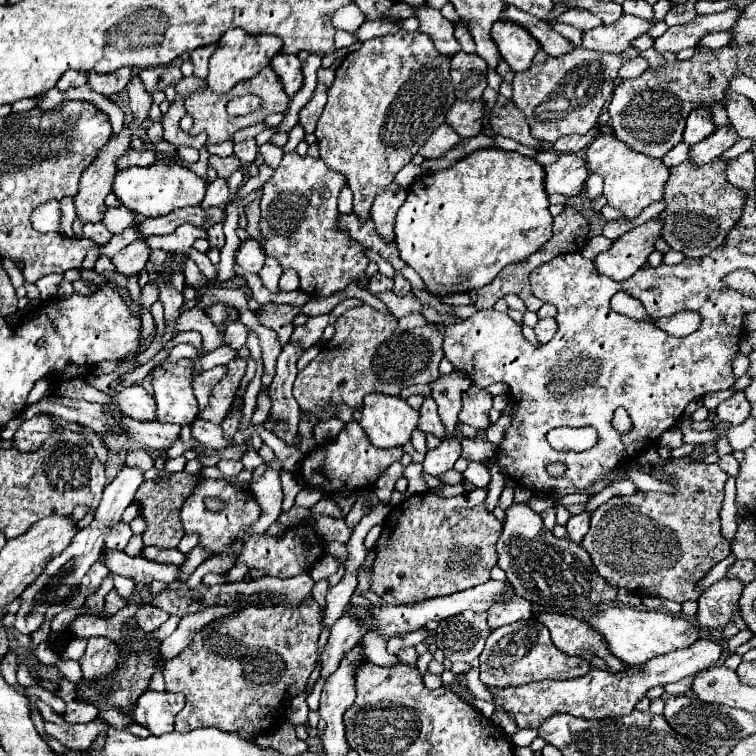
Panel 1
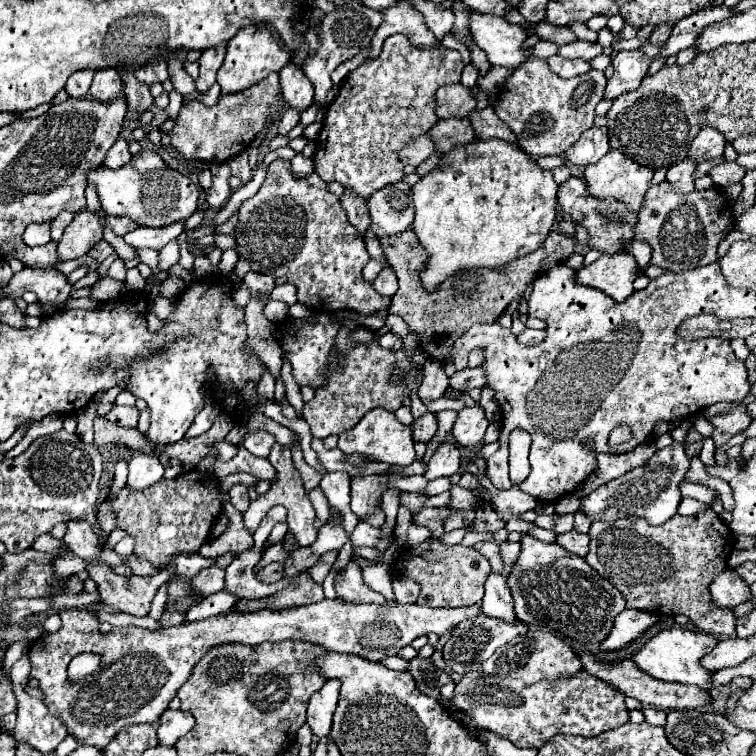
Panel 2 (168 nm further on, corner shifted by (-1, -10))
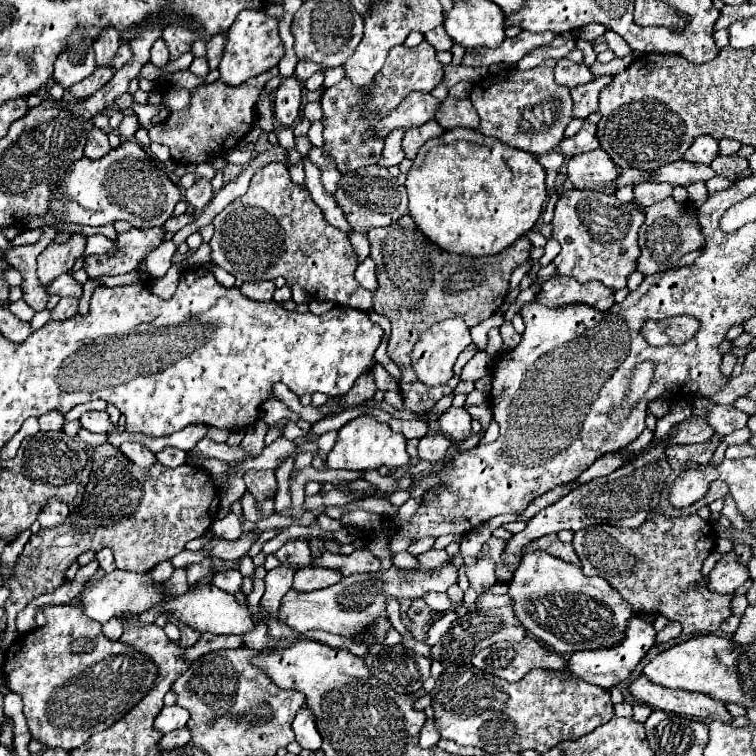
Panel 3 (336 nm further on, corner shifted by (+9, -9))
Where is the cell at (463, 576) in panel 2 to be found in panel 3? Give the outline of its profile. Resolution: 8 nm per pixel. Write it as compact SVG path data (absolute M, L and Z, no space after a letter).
M412 599L408 615L414 621L414 629L410 629L410 633L416 637L416 641L424 641L426 639L426 631L431 627L433 611L422 599Z

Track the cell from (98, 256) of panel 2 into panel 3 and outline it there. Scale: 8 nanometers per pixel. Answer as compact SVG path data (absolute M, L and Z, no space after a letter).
M162 227L138 229L118 234L116 245L120 247L118 255L86 255L84 269L94 279L100 276L116 276L136 270L138 263L162 243Z

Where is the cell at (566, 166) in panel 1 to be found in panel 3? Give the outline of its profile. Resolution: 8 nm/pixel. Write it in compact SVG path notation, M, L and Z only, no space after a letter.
M570 189L556 201L552 223L552 237L562 245L562 251L554 259L560 275L572 275L580 281L596 279L614 289L626 287L626 279L636 271L640 255L638 229L644 223L644 213L640 209L600 191Z

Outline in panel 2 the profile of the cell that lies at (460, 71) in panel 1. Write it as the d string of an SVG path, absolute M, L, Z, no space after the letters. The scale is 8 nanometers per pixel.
M448 84L436 92L436 116L444 118L466 118L468 112L476 108L476 98L470 94L470 88L462 84Z

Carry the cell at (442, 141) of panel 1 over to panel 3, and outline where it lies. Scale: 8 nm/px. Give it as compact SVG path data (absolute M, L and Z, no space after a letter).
M402 129L392 131L392 133L386 137L386 141L384 141L384 151L382 151L382 157L380 157L378 165L390 167L390 165L398 165L398 163L404 159L402 137L404 137L404 131L402 131Z

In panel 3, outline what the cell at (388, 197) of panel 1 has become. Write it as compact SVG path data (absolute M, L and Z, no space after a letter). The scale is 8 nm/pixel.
M370 165L366 169L342 175L336 191L336 203L344 209L346 219L356 233L366 233L372 227L388 227L408 213L406 187L398 185L398 181L388 173L388 169L378 165Z

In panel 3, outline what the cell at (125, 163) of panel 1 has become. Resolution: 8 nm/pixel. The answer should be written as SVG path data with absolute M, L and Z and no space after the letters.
M94 129L90 133L90 139L88 139L86 147L84 147L84 155L90 157L90 159L98 159L98 157L106 155L110 149L112 147L108 143L108 135L104 131L100 131L100 129Z

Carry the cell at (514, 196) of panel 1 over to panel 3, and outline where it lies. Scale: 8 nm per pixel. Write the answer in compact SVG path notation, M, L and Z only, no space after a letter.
M450 129L442 137L426 141L412 169L408 171L408 197L410 197L410 217L420 227L420 231L434 241L442 251L452 255L488 257L498 255L506 247L526 235L542 215L542 205L546 199L546 171L538 159L526 151L506 147L498 139L490 139L474 129Z

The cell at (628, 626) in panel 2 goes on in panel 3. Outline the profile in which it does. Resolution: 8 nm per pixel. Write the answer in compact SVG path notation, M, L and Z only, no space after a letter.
M634 615L632 619L628 619L624 639L620 643L616 643L612 647L604 647L604 649L594 649L594 651L588 651L588 653L580 653L580 651L574 653L568 659L566 671L570 671L574 677L580 677L580 679L586 679L594 685L610 689L634 671L634 667L640 663L640 659L646 655L646 651L654 645L654 639L656 639L656 631L654 631L652 623L644 621L640 615Z

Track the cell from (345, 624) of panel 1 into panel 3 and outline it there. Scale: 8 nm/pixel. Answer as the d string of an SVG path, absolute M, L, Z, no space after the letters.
M304 703L302 709L296 713L294 723L292 723L292 729L294 729L296 741L302 745L302 749L310 749L310 751L320 749L322 737L320 737L318 729L316 729L316 717L314 717L314 713L308 709L306 703Z

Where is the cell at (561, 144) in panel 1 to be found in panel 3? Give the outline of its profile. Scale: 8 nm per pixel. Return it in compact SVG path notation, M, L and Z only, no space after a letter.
M584 123L582 129L574 137L566 137L558 145L560 153L568 159L574 157L574 155L586 153L586 151L594 151L598 147L600 147L600 143L598 143L598 137L596 137L596 125L592 125L592 123Z

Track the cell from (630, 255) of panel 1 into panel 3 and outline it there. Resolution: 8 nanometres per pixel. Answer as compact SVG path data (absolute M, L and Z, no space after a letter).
M556 275L544 281L540 301L548 307L558 307L566 303L586 303L596 307L598 311L606 311L614 305L614 291L598 281L580 283L576 277Z

